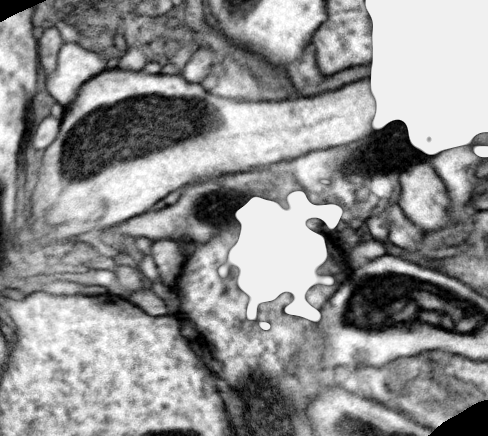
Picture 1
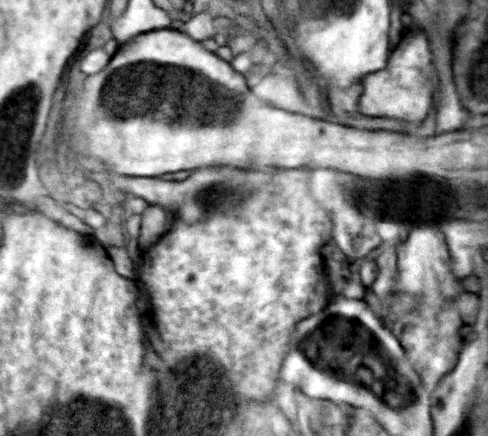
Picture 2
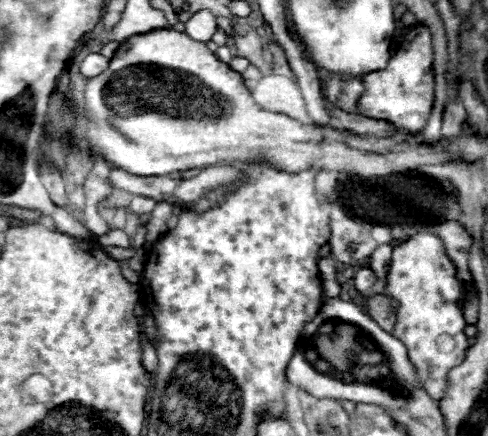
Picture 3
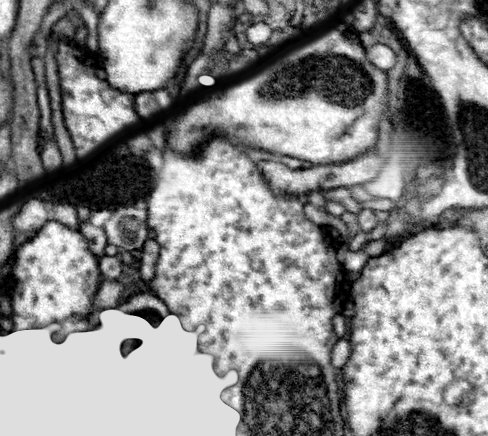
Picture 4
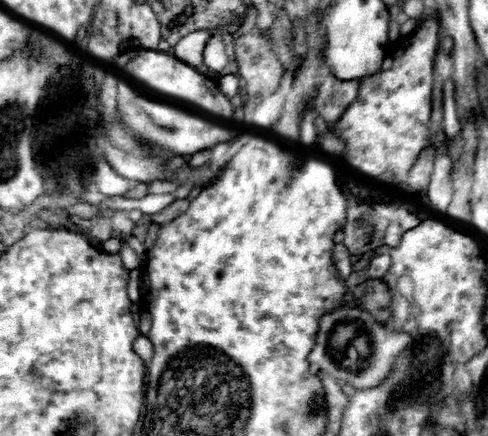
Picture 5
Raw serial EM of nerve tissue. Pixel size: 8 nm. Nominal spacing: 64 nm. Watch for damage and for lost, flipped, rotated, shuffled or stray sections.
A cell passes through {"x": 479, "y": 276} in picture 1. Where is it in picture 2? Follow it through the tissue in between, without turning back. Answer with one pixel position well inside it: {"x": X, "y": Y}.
{"x": 424, "y": 268}

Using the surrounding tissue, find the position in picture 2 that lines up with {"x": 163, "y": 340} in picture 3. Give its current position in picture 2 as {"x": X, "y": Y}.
{"x": 161, "y": 339}

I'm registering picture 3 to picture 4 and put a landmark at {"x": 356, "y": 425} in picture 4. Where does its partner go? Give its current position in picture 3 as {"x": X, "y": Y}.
{"x": 132, "y": 425}

